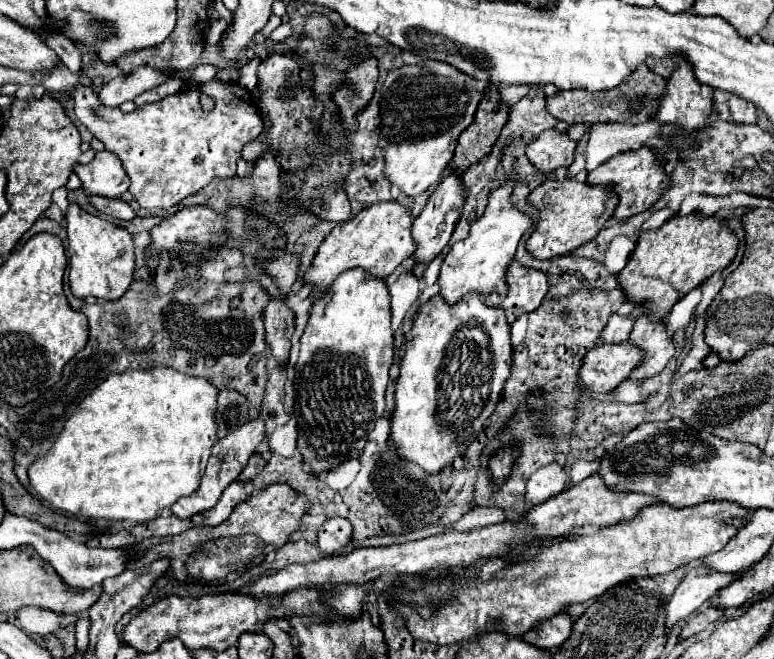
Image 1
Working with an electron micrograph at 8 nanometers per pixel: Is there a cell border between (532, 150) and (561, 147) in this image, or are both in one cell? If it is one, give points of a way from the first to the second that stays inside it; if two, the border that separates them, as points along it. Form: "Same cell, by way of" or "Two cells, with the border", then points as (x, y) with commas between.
Same cell, by way of (550, 148)

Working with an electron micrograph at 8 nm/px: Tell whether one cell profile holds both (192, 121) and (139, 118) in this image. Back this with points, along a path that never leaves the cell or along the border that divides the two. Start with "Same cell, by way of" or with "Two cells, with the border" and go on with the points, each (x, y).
Same cell, by way of (158, 114)

